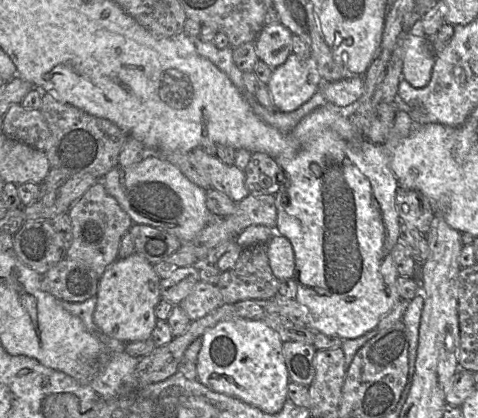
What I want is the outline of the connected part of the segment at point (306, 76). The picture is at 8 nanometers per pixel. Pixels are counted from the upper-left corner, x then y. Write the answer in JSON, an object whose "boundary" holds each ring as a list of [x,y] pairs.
{"boundary":[[[291,53],[282,65],[273,69],[266,85],[275,108],[292,112],[306,103],[322,83],[312,57],[301,59]]]}

